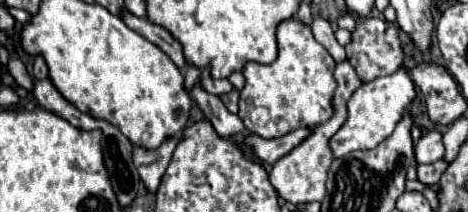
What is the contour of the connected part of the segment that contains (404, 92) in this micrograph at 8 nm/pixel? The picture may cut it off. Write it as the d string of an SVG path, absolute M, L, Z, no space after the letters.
M400 67L392 75L378 77L370 83L362 83L362 87L356 89L348 99L348 121L330 139L334 157L344 157L358 149L374 149L380 141L392 135L396 123L404 117L406 109L414 99L416 99L416 89L408 67Z

